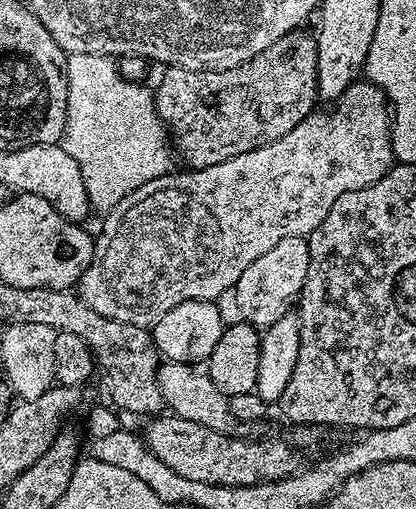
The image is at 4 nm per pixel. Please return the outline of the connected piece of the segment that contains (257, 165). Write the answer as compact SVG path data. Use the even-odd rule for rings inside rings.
M356 82L351 84L339 100L334 101L332 112L322 112L316 110L302 120L289 134L282 136L280 140L269 142L257 150L249 150L245 154L237 154L237 158L229 158L219 165L209 166L205 169L184 170L178 172L172 170L161 178L153 178L153 182L145 182L145 186L135 188L133 194L121 198L117 206L113 206L111 211L102 217L103 229L99 236L94 237L95 253L85 270L85 274L80 278L77 285L77 295L86 302L90 308L97 310L97 314L105 314L114 320L129 322L130 324L142 324L144 326L154 326L159 323L163 316L173 310L173 306L181 306L181 302L190 300L214 300L225 292L232 291L235 283L261 258L261 254L266 254L281 242L281 238L293 238L310 236L321 222L325 222L325 214L333 210L333 202L341 198L341 194L349 194L349 190L361 190L361 186L369 186L377 182L387 171L393 167L393 116L389 111L389 99L382 88L370 82Z

